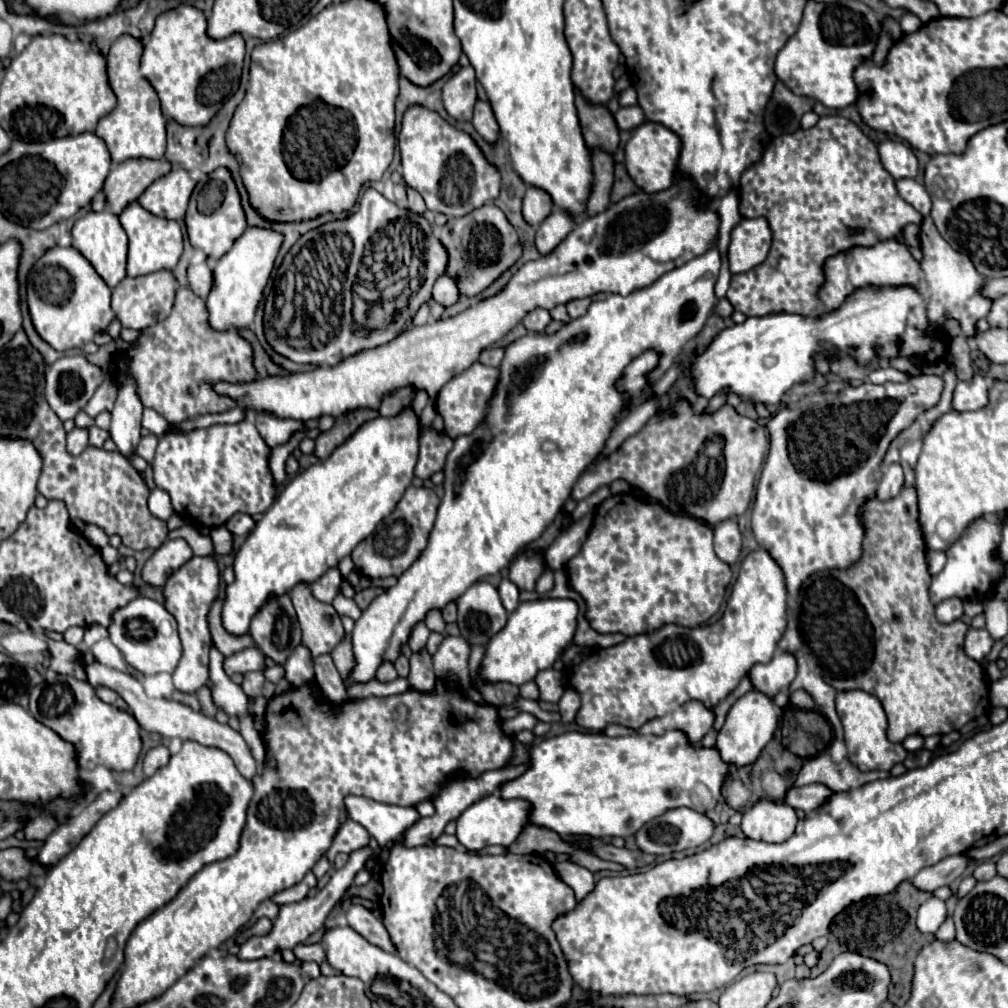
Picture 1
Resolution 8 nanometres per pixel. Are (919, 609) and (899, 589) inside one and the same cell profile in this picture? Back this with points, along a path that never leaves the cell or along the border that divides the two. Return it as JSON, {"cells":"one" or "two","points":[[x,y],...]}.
{"cells":"one","points":[[912,596]]}

